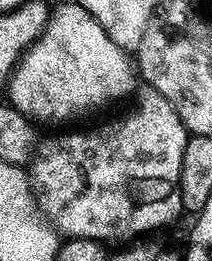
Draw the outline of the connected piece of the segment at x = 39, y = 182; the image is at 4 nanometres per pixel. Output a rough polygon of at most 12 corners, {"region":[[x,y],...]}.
{"region":[[165,97],[40,138],[35,206],[122,244],[184,214],[189,132]]}

